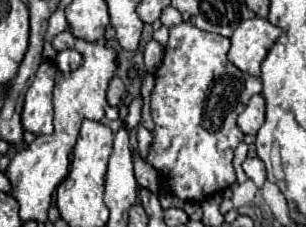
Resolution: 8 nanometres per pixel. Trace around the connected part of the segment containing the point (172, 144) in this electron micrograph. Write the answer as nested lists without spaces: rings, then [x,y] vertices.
[[[182,23],[170,29],[166,53],[156,69],[156,85],[152,89],[152,119],[154,119],[154,143],[148,153],[148,163],[158,169],[168,181],[172,193],[182,201],[204,201],[206,197],[228,189],[236,181],[232,167],[234,149],[244,141],[244,133],[236,125],[236,117],[246,109],[254,93],[262,93],[258,77],[240,71],[226,57],[230,39],[218,33],[202,31],[190,23]]]

